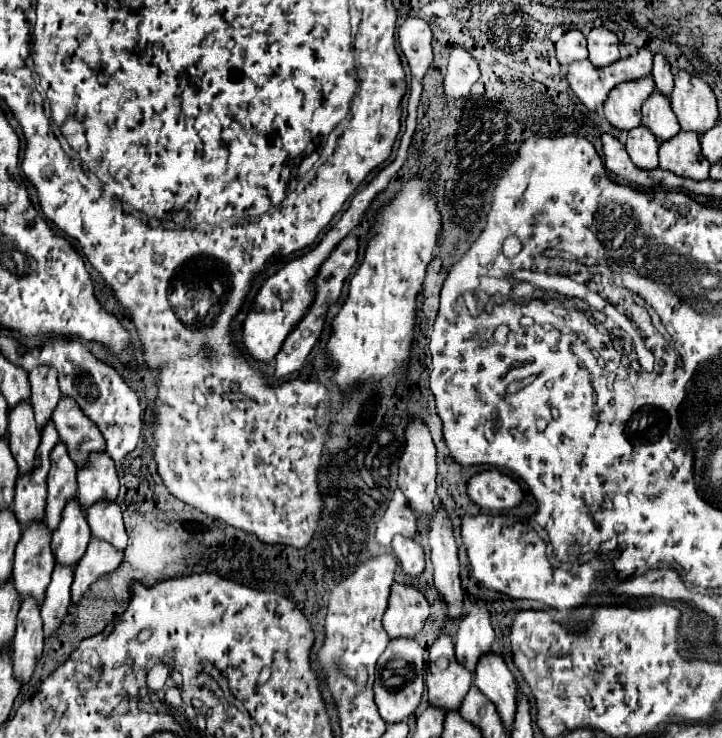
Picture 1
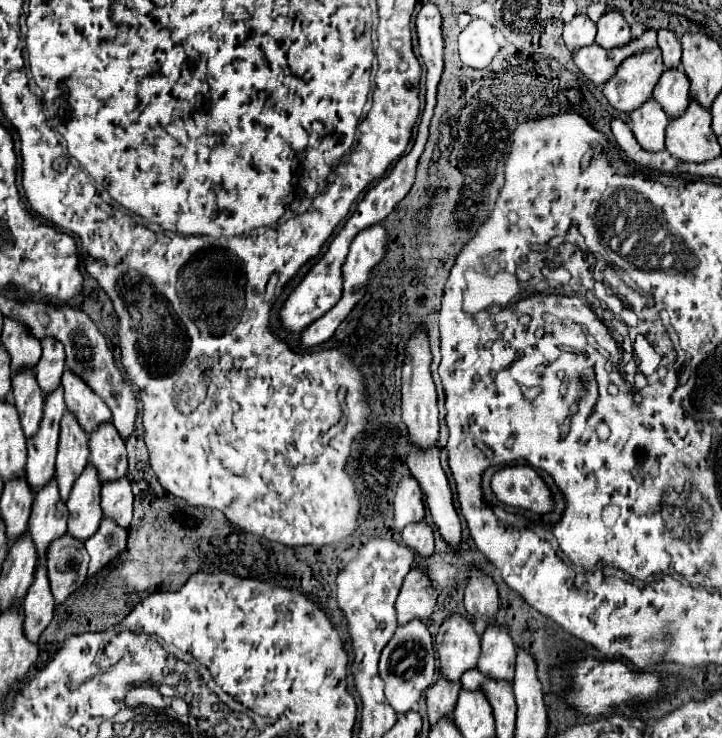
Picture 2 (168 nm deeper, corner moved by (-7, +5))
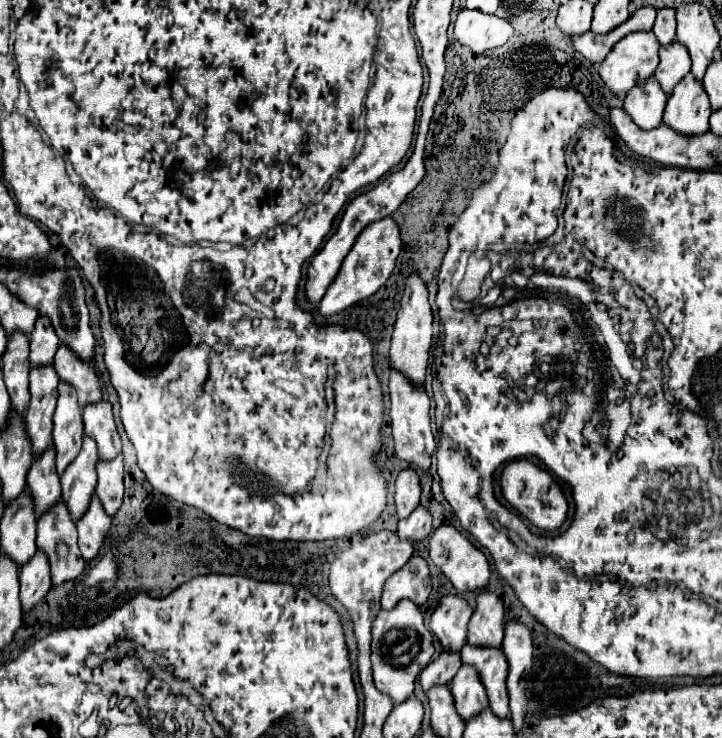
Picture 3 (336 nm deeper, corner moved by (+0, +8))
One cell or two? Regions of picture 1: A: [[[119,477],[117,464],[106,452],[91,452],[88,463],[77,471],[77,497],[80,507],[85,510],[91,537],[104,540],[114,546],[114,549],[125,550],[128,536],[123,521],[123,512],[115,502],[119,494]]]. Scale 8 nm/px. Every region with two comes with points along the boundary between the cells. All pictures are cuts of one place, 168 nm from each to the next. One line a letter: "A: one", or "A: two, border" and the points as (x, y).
A: two, border (114, 501), (100, 499), (86, 511)

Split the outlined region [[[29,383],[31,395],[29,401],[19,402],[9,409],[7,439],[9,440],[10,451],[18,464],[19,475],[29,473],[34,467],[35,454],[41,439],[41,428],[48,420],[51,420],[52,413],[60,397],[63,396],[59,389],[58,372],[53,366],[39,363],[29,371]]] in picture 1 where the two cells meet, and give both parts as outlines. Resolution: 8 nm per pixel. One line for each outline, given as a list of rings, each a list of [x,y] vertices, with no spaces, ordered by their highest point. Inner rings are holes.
[[[39,363],[29,371],[31,395],[29,401],[32,405],[37,426],[41,429],[48,420],[60,397],[63,396],[59,389],[58,372],[53,366]]]
[[[30,401],[19,402],[9,409],[7,439],[18,464],[19,475],[34,467],[35,454],[41,439]]]

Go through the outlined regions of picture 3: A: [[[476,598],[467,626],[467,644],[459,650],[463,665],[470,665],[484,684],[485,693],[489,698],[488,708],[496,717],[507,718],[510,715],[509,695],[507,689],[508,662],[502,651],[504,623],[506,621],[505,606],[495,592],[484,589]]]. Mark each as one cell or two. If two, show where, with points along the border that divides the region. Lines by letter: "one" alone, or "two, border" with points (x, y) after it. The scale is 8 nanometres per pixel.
A: two, border (467, 643), (484, 646), (500, 649)

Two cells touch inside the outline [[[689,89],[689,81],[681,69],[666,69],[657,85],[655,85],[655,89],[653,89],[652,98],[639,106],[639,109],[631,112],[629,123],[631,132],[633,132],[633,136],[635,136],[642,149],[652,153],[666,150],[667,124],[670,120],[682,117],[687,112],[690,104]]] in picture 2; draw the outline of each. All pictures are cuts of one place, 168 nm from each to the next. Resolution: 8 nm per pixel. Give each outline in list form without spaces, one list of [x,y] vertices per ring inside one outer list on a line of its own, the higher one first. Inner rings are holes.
[[[666,69],[653,89],[652,99],[661,105],[670,120],[682,117],[690,104],[689,81],[680,69]]]
[[[652,98],[630,114],[630,128],[641,148],[657,153],[666,150],[666,127],[670,119]]]

